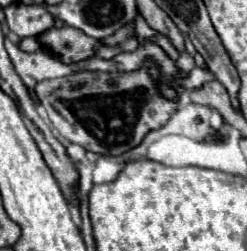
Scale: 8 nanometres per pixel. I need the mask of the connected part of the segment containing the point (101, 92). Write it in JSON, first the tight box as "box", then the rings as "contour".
{"box":[34,61,178,157],"contour":[[[152,61],[132,73],[84,71],[60,79],[46,79],[34,87],[34,95],[62,137],[82,145],[86,151],[116,157],[138,147],[148,131],[160,129],[178,109],[174,101],[166,101],[158,93],[156,81],[148,75],[148,65]]]}

